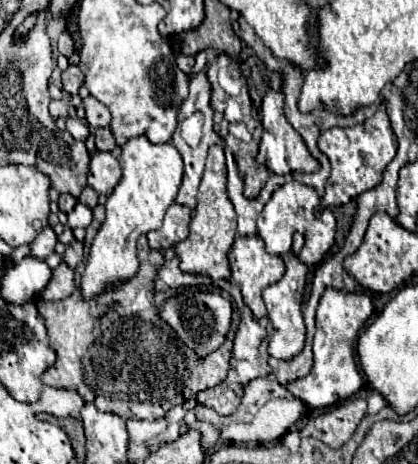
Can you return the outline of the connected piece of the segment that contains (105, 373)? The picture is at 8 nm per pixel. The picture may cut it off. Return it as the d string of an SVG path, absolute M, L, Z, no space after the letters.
M146 235L138 239L136 249L138 249L138 259L140 259L140 269L126 283L118 287L110 287L92 299L84 299L82 291L76 289L68 299L36 303L38 313L46 321L50 349L54 347L58 355L56 363L44 371L42 381L50 387L76 391L84 401L94 403L100 411L116 413L122 419L154 421L154 419L164 417L164 413L170 407L182 405L184 401L192 399L198 391L216 387L226 379L226 373L230 369L228 363L232 357L232 341L234 341L240 317L236 311L233 311L232 325L224 345L216 353L210 353L206 359L198 359L188 347L182 347L182 343L174 339L174 331L170 331L170 327L166 327L166 323L158 319L158 307L162 305L162 295L156 295L154 279L156 279L158 267L164 261L162 253L148 245Z

